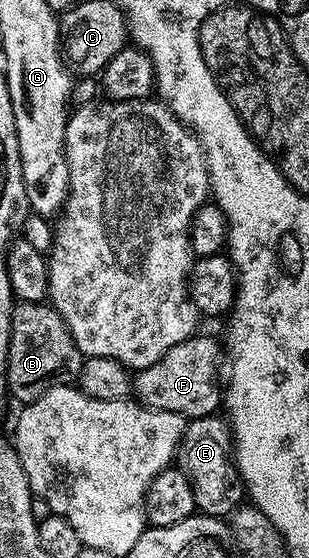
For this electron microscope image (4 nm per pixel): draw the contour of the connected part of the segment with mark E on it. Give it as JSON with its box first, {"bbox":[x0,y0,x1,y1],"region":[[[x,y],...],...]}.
{"bbox":[178,415,246,518],"region":[[[223,415],[195,417],[185,427],[178,449],[178,466],[194,490],[194,502],[205,516],[228,518],[246,500],[244,480],[234,459],[231,427]]]}

